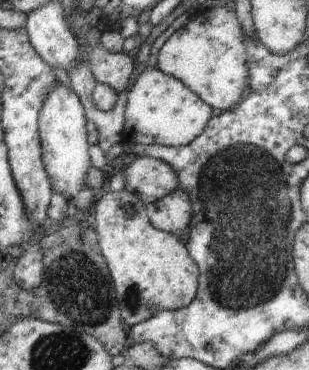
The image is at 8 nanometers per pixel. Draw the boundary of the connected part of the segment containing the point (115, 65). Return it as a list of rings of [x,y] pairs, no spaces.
[[[98,44],[91,53],[91,68],[98,84],[111,87],[121,97],[131,87],[132,77],[136,71],[135,59],[127,53],[109,53]]]

